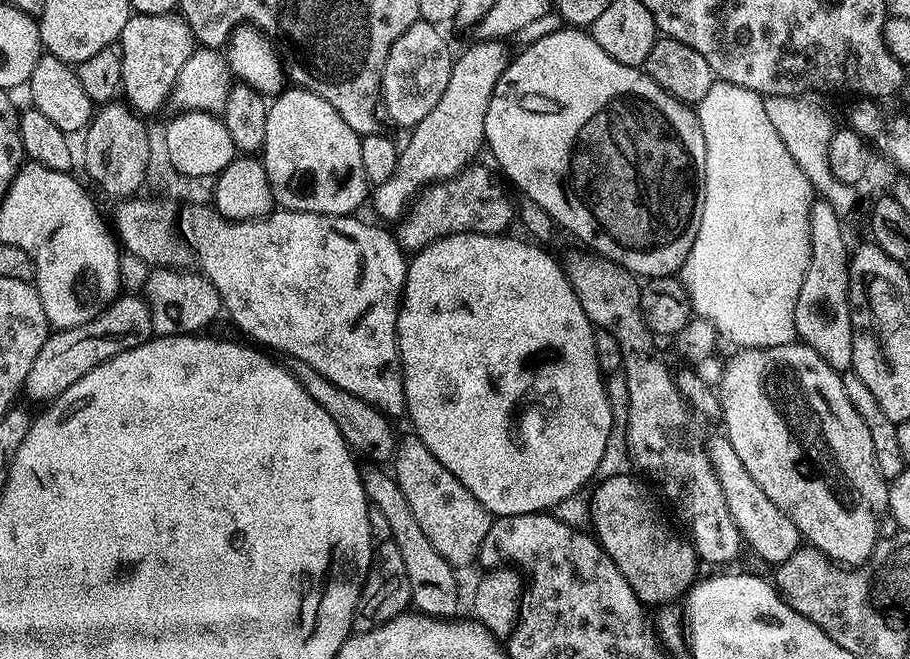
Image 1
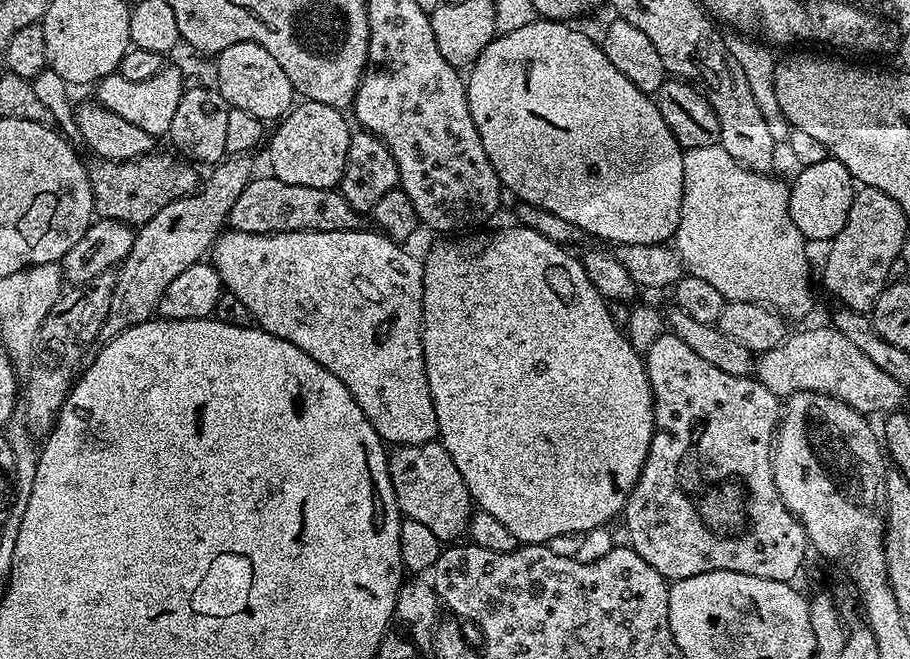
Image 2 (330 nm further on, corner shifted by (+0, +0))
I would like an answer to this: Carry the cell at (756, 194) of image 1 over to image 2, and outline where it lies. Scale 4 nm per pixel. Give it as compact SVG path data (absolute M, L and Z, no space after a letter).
M719 144L687 149L684 154L682 214L676 227L674 247L685 269L691 275L710 282L714 290L724 295L725 301L766 304L789 321L800 320L812 308L808 252L804 249L806 239L791 218L789 185L774 177L741 168Z

